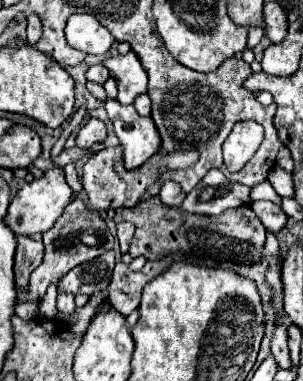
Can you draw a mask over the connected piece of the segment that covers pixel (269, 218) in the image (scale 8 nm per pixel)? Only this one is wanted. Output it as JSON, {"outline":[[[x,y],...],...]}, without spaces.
{"outline":[[[261,200],[251,202],[249,206],[253,208],[253,212],[257,214],[257,218],[263,222],[263,226],[265,226],[267,230],[277,232],[277,230],[285,228],[285,224],[287,224],[287,214],[285,214],[279,206],[275,206],[273,202]]]}

